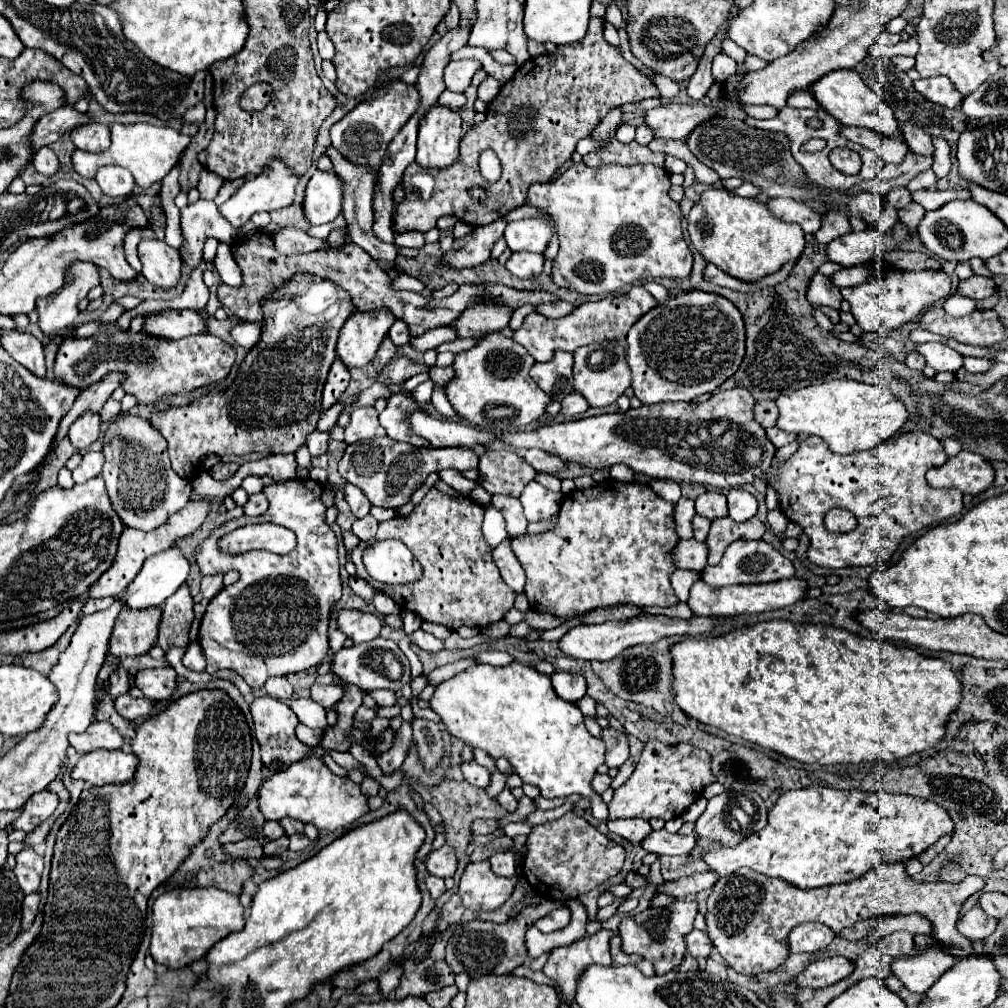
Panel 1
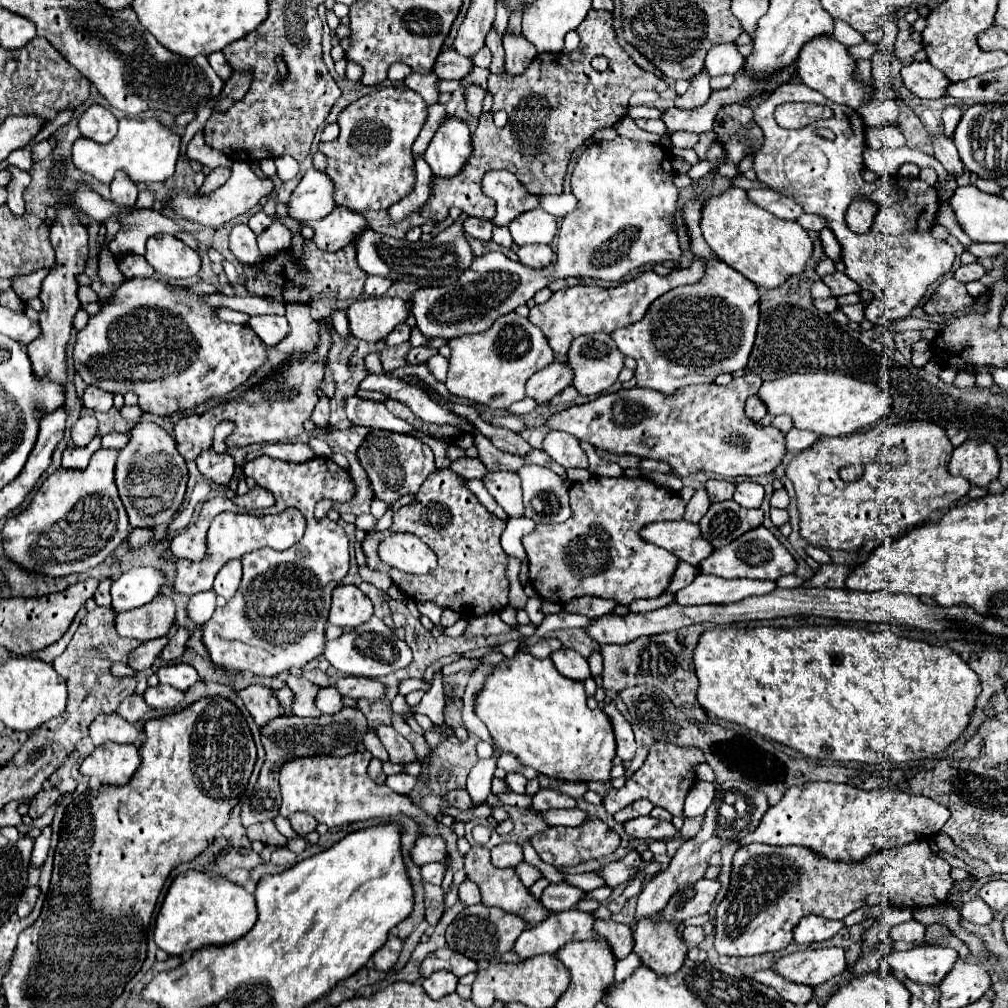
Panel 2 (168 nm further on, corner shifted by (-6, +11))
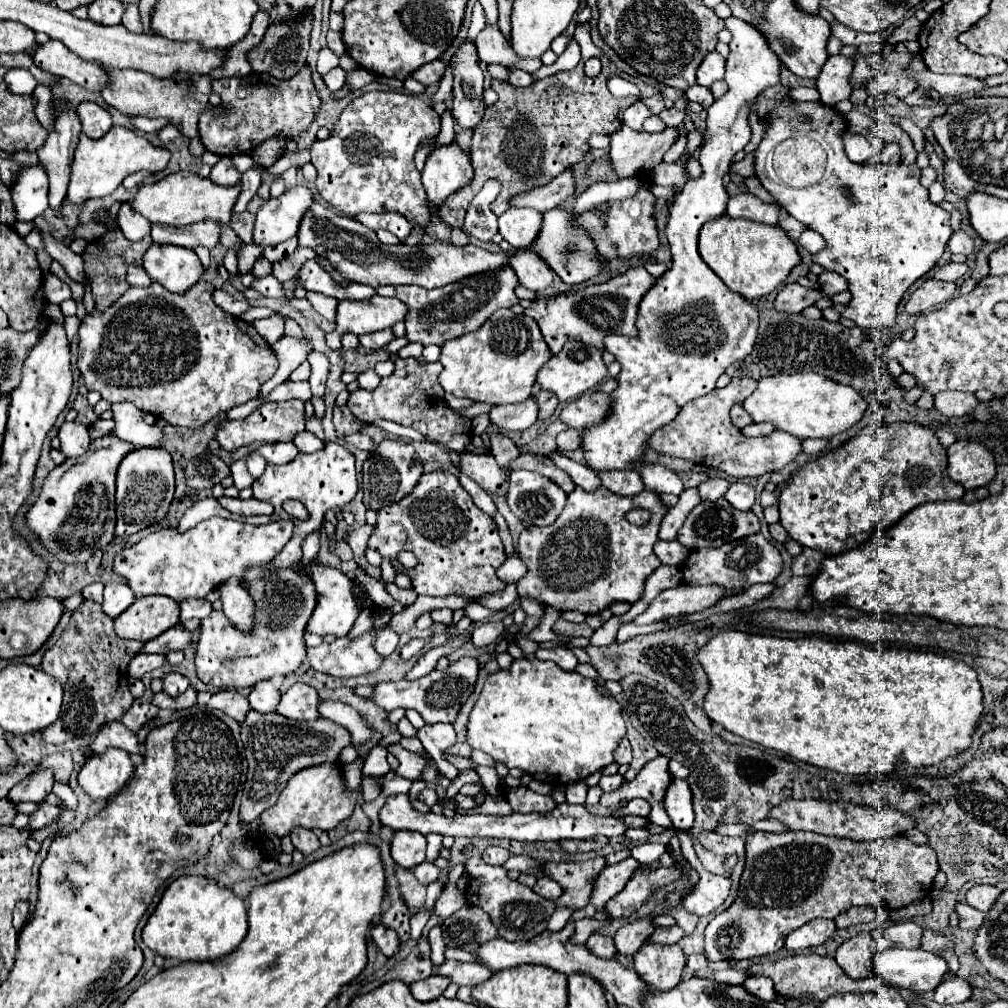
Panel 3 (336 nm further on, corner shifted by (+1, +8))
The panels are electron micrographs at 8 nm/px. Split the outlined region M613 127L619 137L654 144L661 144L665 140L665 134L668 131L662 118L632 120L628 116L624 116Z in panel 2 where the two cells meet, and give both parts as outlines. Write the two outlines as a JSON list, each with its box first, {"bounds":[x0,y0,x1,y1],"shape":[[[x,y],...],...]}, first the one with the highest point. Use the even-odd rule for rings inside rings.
[{"bounds":[613,116,665,144],"shape":[[[628,116],[622,117],[613,127],[616,129],[617,136],[632,139],[633,141],[661,144],[665,140],[665,135],[649,133],[649,131],[639,129],[635,120],[628,118]]]},{"bounds":[635,118,668,135],"shape":[[[662,118],[645,120],[645,119],[635,119],[636,126],[643,131],[649,131],[649,133],[655,133],[658,135],[667,134],[668,129],[666,124],[662,121]]]}]

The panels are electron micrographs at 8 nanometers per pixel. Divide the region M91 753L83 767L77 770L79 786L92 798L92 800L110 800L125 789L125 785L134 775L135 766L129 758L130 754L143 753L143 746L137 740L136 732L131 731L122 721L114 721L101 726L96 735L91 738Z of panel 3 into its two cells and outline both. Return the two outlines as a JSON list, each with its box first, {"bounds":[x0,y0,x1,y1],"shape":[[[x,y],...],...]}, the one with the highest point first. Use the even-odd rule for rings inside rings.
[{"bounds":[90,721,143,754],"shape":[[[114,721],[101,726],[96,735],[91,738],[90,751],[103,753],[108,748],[124,750],[128,754],[143,753],[143,746],[137,740],[136,732],[131,731],[122,721]]]},{"bounds":[77,748,136,801],"shape":[[[108,748],[101,754],[89,753],[83,767],[77,770],[79,786],[93,801],[116,797],[136,769],[129,755],[117,748]]]}]

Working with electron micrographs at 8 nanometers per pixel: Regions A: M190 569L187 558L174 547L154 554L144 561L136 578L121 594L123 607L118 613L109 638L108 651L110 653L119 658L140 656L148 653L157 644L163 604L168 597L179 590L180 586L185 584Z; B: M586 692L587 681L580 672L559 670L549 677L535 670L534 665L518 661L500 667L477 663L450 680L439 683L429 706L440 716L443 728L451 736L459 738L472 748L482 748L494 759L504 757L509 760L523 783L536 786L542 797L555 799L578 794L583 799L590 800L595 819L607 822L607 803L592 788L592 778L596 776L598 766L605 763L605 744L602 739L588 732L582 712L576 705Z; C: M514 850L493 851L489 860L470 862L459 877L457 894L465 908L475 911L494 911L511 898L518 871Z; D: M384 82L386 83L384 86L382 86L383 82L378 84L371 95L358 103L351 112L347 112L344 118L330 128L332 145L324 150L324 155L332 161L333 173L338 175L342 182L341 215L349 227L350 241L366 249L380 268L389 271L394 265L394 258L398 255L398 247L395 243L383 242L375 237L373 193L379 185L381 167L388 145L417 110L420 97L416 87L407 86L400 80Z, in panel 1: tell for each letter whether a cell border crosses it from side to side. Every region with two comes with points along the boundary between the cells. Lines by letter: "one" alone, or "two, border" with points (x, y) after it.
A: two, border (123, 607), (143, 609), (145, 607), (159, 606), (161, 608)
B: two, border (549, 677), (555, 693), (559, 697), (575, 703)
C: two, border (489, 860), (489, 866), (495, 873), (513, 879)
D: two, border (333, 145), (341, 155), (353, 163), (370, 169), (374, 173), (374, 183), (376, 185)

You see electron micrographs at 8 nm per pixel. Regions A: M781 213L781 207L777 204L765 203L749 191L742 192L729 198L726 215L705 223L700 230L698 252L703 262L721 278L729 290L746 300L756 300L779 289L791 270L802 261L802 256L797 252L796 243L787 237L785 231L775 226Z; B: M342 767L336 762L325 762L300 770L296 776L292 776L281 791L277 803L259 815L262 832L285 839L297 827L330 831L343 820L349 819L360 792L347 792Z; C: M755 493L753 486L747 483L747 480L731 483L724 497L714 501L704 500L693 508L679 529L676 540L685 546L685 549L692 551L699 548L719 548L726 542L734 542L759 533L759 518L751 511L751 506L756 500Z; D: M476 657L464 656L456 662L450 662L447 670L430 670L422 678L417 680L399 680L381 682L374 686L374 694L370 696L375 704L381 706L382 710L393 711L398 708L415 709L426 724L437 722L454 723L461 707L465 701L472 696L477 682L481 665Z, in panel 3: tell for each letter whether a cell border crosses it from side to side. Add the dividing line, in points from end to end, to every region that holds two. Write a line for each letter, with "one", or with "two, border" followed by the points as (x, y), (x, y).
A: two, border (725, 216), (731, 218), (742, 217), (774, 225)
B: one
C: two, border (723, 497), (738, 509), (750, 510)
D: one

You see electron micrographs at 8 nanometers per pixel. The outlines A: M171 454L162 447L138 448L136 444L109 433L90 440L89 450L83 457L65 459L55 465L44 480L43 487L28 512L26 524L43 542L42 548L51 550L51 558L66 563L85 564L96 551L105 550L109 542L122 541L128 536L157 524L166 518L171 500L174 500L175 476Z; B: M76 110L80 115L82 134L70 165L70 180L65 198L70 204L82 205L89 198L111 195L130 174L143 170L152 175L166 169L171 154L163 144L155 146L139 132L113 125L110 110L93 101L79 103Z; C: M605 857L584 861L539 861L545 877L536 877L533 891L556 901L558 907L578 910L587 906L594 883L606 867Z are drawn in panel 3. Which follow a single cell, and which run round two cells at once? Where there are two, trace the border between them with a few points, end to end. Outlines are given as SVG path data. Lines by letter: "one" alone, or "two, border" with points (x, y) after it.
A: two, border (136, 448), (120, 462), (116, 471), (115, 523), (113, 532), (117, 539)
B: two, border (114, 125), (101, 137), (94, 138), (82, 133)
C: two, border (545, 875), (549, 876), (561, 888), (556, 901)

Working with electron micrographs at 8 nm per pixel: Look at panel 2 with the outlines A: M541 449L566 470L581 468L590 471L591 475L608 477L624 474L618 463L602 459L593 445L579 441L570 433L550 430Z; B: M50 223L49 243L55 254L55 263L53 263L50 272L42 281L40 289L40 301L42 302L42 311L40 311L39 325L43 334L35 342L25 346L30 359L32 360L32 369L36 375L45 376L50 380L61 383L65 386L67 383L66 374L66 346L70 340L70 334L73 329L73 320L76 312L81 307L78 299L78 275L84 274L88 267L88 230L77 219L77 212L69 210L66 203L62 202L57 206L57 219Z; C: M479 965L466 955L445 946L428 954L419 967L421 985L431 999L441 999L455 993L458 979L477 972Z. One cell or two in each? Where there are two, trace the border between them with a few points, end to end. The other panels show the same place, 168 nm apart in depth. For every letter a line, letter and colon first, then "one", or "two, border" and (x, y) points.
A: two, border (581, 442), (580, 446), (587, 457), (587, 468)
B: one
C: two, border (459, 977), (449, 970), (440, 969), (422, 979)

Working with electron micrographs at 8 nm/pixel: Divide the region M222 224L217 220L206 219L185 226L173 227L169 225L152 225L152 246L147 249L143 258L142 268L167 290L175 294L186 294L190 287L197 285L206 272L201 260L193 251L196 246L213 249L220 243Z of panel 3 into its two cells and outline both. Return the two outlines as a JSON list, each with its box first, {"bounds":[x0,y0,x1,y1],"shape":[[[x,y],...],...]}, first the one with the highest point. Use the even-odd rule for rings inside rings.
[{"bounds":[152,219,222,249],"shape":[[[206,219],[185,226],[152,225],[153,243],[181,246],[194,249],[204,246],[213,249],[220,243],[222,224],[217,220]]]},{"bounds":[142,243,206,294],"shape":[[[152,243],[143,258],[142,268],[167,290],[186,294],[206,272],[193,249]]]}]

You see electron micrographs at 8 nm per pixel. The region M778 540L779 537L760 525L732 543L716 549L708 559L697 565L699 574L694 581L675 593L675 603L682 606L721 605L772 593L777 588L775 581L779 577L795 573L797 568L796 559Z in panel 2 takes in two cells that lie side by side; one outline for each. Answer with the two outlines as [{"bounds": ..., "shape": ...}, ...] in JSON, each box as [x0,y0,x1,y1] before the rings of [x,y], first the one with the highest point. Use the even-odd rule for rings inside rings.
[{"bounds":[699,525,796,581],"shape":[[[764,525],[750,529],[728,545],[716,549],[708,559],[701,561],[699,573],[715,575],[722,579],[748,578],[752,580],[776,581],[779,577],[796,572],[796,559],[788,549],[778,541],[779,537],[770,532]]]},{"bounds":[675,573,776,606],"shape":[[[699,573],[690,585],[675,593],[675,603],[682,606],[737,603],[748,597],[772,593],[776,588],[775,581],[748,578],[730,580]]]}]

